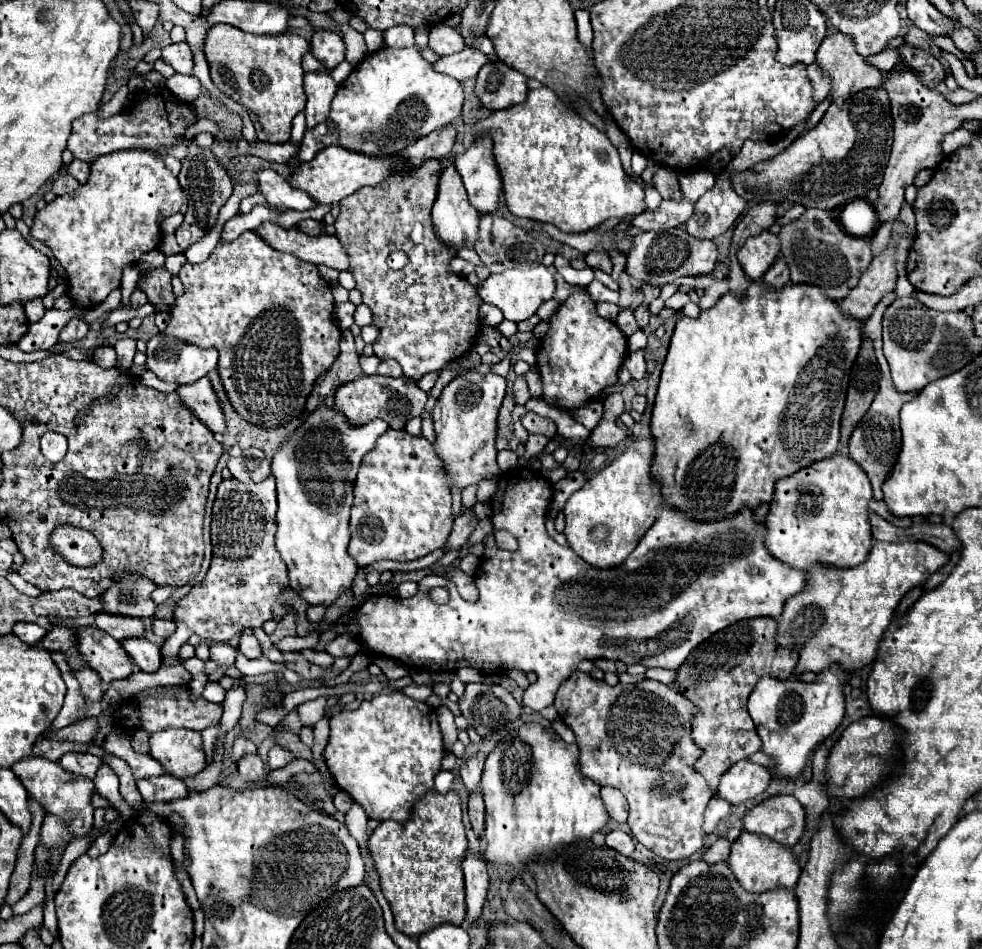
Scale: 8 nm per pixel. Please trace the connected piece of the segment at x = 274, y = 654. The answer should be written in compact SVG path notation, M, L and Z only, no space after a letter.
M262 628L253 629L253 634L258 638L258 641L263 648L263 655L272 662L276 661L276 663L282 663L283 659L279 659L281 653L273 646L270 636L266 634Z

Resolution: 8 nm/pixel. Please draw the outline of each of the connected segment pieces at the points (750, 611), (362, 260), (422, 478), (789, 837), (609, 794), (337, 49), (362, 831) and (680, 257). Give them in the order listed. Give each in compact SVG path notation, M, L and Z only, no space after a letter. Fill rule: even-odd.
M518 466L518 468L512 468L508 472L502 472L500 474L500 480L498 480L498 490L496 494L492 496L492 530L508 530L510 534L516 536L518 540L518 550L516 552L506 552L506 550L500 550L496 546L496 540L494 540L494 534L488 534L490 538L490 570L488 566L480 566L478 572L476 572L476 586L480 590L480 598L470 604L466 600L462 600L462 596L458 594L454 582L450 582L448 578L442 578L442 576L424 576L420 582L418 582L418 594L408 598L408 600L402 600L402 598L392 598L392 596L386 596L386 594L376 594L376 596L368 596L356 610L356 620L360 624L360 636L358 640L362 644L366 644L372 652L380 652L380 654L388 654L396 660L402 660L402 664L406 664L408 668L432 668L432 672L456 672L458 668L464 668L464 666L472 666L476 670L480 670L482 674L492 674L492 672L500 672L504 668L520 668L522 672L536 672L538 674L538 682L536 684L530 684L526 690L524 690L524 698L522 698L522 704L532 708L532 710L542 710L546 706L550 706L554 702L554 696L556 696L556 690L560 688L560 684L576 670L574 666L580 662L580 660L594 660L594 658L608 658L608 660L620 660L624 662L626 666L630 664L644 664L646 668L666 668L666 670L678 670L682 666L682 662L688 658L688 654L698 646L702 644L706 638L710 638L714 632L738 622L738 620L746 620L746 618L758 618L758 616L768 616L768 618L778 618L782 614L782 608L784 608L784 602L802 592L804 586L806 586L806 576L804 572L796 570L796 568L790 568L786 564L782 564L780 560L776 560L774 556L768 554L766 546L764 546L764 538L766 538L766 528L764 524L758 524L754 520L754 512L748 510L748 508L742 508L738 514L734 514L732 518L726 518L726 520L718 520L718 522L696 522L692 518L688 518L686 514L678 512L676 508L670 508L670 506L664 506L662 512L660 512L660 518L656 520L656 524L646 532L646 536L640 540L640 544L636 546L636 550L616 568L608 568L608 570L598 570L590 564L586 564L572 548L568 546L558 546L548 534L546 534L546 528L544 528L544 522L546 522L546 508L552 500L552 486L550 482L546 482L542 478L542 474L534 468L524 468L524 466ZM432 588L446 588L448 594L450 594L450 600L448 604L436 604L430 600L430 590Z
M428 160L424 166L408 172L406 176L388 176L384 182L372 188L360 188L352 196L340 202L340 214L336 218L336 238L344 242L350 256L350 268L356 290L362 294L364 304L372 310L374 320L372 324L380 330L378 338L374 340L374 354L380 360L396 360L400 362L404 376L418 380L428 372L446 368L452 360L464 356L476 342L478 328L480 328L480 302L476 288L466 280L466 276L454 274L450 270L450 260L456 252L448 252L436 232L432 228L432 204L438 194L438 178L442 166L438 160ZM394 250L404 250L408 254L408 264L402 270L390 270L386 266L386 258Z
M388 430L374 448L362 458L358 476L354 480L354 504L350 516L352 540L348 546L350 556L360 568L370 566L376 560L410 562L418 560L438 548L442 548L452 530L452 494L446 486L440 458L434 454L432 442L422 436L412 436L406 430Z
M772 796L744 816L744 830L772 838L784 848L794 846L806 828L806 812L794 796Z
M604 786L604 788L602 788L602 800L604 800L606 812L608 812L618 824L626 824L626 818L628 818L628 802L626 802L624 794L622 794L618 788Z
M318 30L318 32L314 32L310 44L312 44L310 52L314 54L314 58L320 60L320 64L324 64L328 70L336 68L344 60L346 46L338 32Z
M358 803L352 804L350 812L346 814L346 828L348 828L350 834L358 840L360 850L362 850L362 858L364 858L364 860L370 858L370 850L366 848L366 840L368 840L368 834L366 834L366 822L368 822L368 816L366 816L364 808L358 806Z
M682 228L644 232L634 238L634 248L628 254L626 272L642 284L662 288L664 284L670 284L682 276L710 274L714 270L716 256L718 256L718 252L716 252L716 246L712 240L698 240Z

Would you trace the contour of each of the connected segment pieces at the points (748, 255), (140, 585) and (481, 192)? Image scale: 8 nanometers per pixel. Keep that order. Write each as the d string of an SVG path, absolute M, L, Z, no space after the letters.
M764 230L760 236L748 238L738 252L738 260L748 278L760 280L764 272L776 262L780 254L780 240L776 234Z
M120 576L104 594L104 612L120 616L146 616L156 612L156 604L150 600L150 592L156 588L144 576Z
M474 142L468 152L454 160L454 164L468 192L468 202L482 214L496 210L502 180L492 156L492 142Z

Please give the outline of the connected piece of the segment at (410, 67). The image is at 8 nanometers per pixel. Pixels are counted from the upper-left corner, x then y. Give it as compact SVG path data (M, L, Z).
M380 48L372 54L366 54L366 58L354 66L352 74L340 84L330 110L330 120L336 124L336 130L340 132L340 142L336 146L364 152L366 156L394 156L400 154L408 144L414 144L420 136L428 136L428 132L434 132L436 128L442 128L450 124L462 110L464 92L462 84L454 80L452 76L444 76L432 70L432 64L426 62L418 48Z

